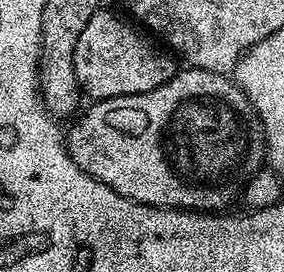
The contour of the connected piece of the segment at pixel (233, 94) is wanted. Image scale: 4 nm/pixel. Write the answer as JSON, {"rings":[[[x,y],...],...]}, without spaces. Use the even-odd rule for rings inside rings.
{"rings":[[[189,67],[188,69],[178,70],[176,75],[159,89],[151,89],[142,95],[124,95],[123,97],[111,97],[110,99],[99,99],[88,104],[85,116],[74,125],[65,135],[65,147],[69,150],[71,161],[83,169],[95,181],[115,189],[123,197],[127,197],[136,203],[142,203],[148,207],[159,207],[162,209],[180,209],[182,211],[195,211],[198,213],[221,213],[233,202],[238,202],[243,188],[248,183],[252,175],[256,175],[262,170],[263,164],[267,159],[267,148],[265,145],[265,129],[261,125],[261,116],[254,109],[253,103],[242,93],[240,87],[229,75],[220,75],[204,71],[198,67]]]}

